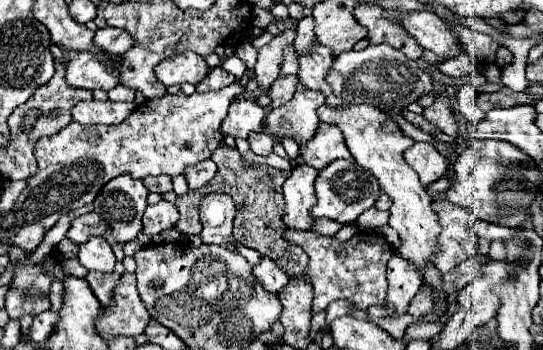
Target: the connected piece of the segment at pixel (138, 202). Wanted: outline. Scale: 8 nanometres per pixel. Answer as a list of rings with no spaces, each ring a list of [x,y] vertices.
[[[120,174],[100,190],[100,196],[94,200],[94,212],[110,222],[118,242],[128,242],[142,230],[142,214],[148,206],[146,196],[148,188],[142,180]]]

